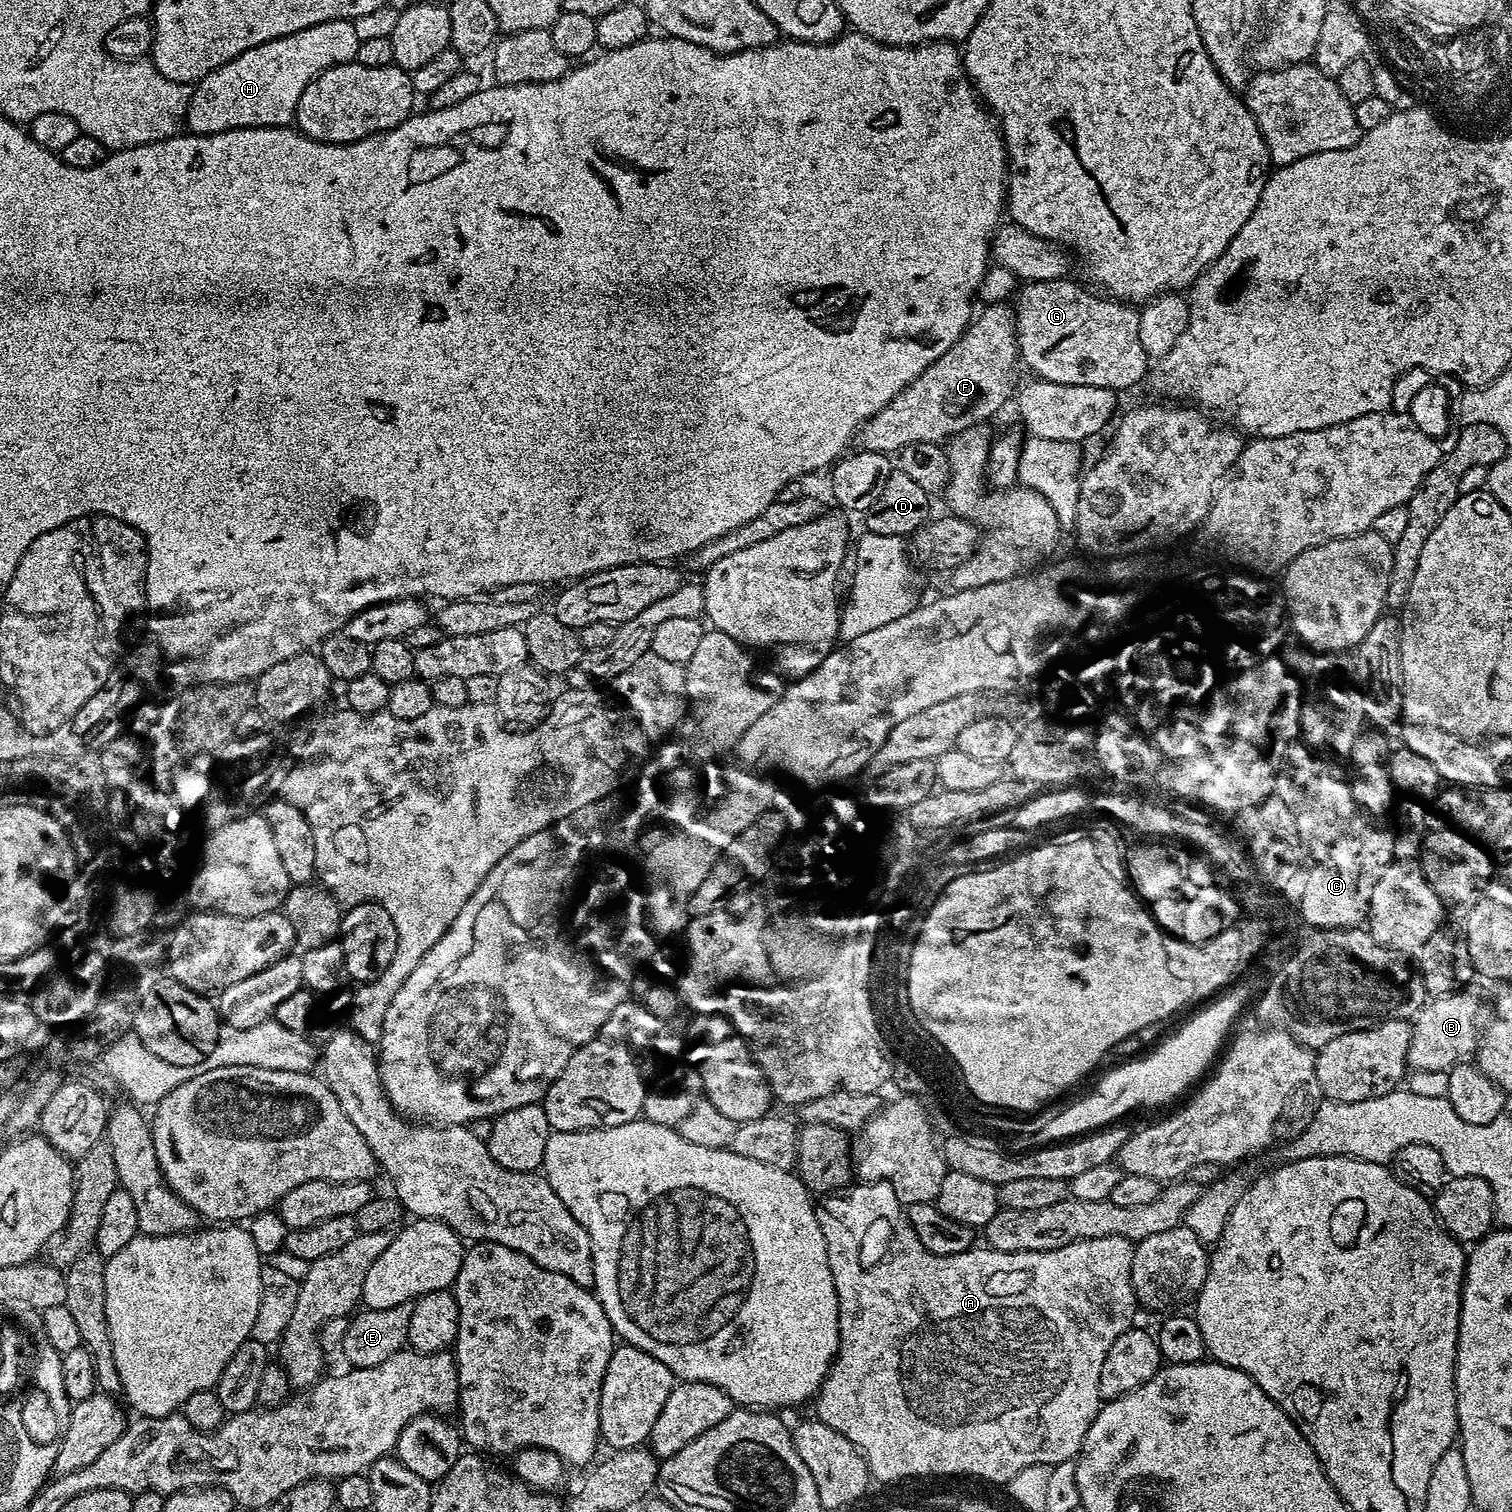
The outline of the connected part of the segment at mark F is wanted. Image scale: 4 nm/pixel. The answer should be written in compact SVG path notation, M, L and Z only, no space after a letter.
M1007 303L989 304L975 313L968 329L942 358L938 358L910 386L903 388L878 414L874 414L858 433L859 447L866 452L896 454L910 443L930 442L939 444L967 428L983 425L1008 399L1013 399L1016 384L1016 364L1021 363L1020 347L1016 341L1016 313Z

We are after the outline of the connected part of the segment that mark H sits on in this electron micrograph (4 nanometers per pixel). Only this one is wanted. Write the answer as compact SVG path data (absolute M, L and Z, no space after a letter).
M331 20L318 22L318 26L310 26L306 30L298 30L298 34L286 34L286 38L274 38L270 42L262 42L262 46L254 46L238 58L215 68L206 78L202 78L193 87L191 96L187 97L188 114L186 128L197 136L218 134L226 130L239 128L286 128L296 119L298 98L302 98L302 90L310 86L320 72L333 68L336 64L350 64L358 54L360 40L354 32L351 20Z

